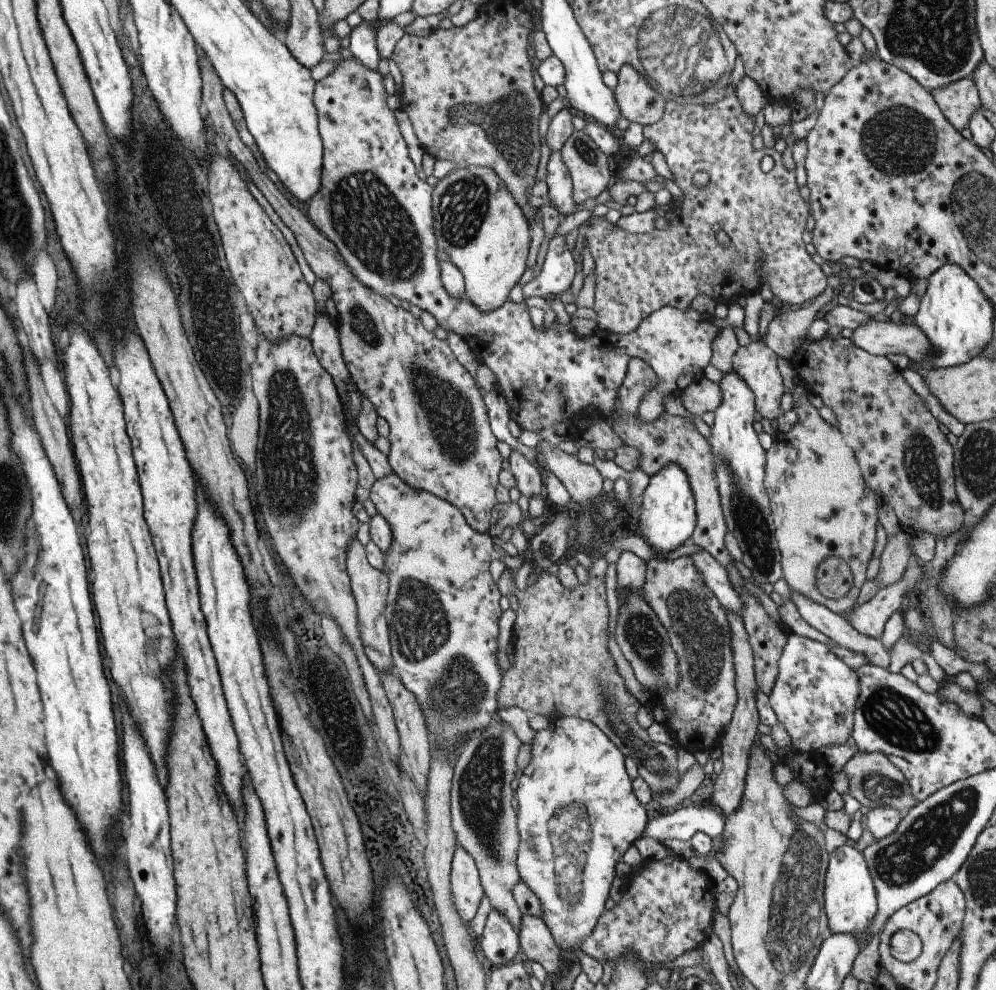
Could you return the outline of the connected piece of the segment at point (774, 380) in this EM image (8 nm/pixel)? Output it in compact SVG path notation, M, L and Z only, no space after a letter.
M761 341L739 347L733 357L733 372L750 388L755 397L755 410L770 421L776 420L780 414L781 397L784 394L783 377L779 372L779 358Z

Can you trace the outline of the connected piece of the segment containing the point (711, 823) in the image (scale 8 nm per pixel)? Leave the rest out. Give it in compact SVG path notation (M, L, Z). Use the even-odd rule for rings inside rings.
M711 802L700 807L679 806L675 812L650 818L640 837L664 844L666 840L690 841L696 832L704 832L714 839L723 832L725 820Z

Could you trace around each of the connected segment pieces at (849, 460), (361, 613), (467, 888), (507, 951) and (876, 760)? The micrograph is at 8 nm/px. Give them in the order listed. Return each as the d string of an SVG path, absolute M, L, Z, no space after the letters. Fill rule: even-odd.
M796 385L795 390L793 399L794 403L798 404L794 410L798 413L798 422L787 434L774 436L771 448L765 452L764 487L775 523L775 540L779 547L782 578L794 593L844 616L855 606L861 587L866 581L865 575L876 544L880 502L876 500L875 492L866 485L855 450L846 444L838 428L830 426L820 417L818 409L807 399L804 386ZM832 556L845 561L853 574L850 593L840 599L825 598L817 588L818 566Z
M352 540L345 553L346 573L348 574L351 592L357 607L359 636L363 645L363 652L378 672L392 671L393 661L389 642L388 615L385 609L388 603L388 576L373 568L366 559L365 547L357 540Z
M456 846L450 876L451 896L460 918L470 921L478 912L485 893L474 860Z
M492 909L488 914L484 932L477 941L483 956L493 966L502 967L512 963L512 960L521 951L518 936L518 931L510 925L510 922L502 914Z
M858 751L848 760L842 771L847 773L850 794L866 808L891 807L904 816L918 804L910 791L910 784L905 775L882 752Z

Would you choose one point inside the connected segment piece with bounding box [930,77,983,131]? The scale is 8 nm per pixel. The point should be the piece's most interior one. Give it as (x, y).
(958, 101)

